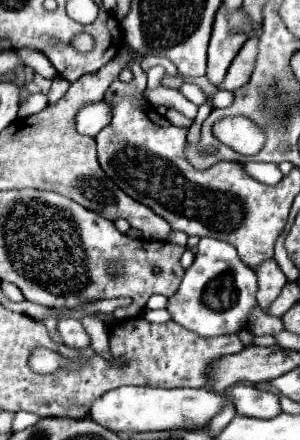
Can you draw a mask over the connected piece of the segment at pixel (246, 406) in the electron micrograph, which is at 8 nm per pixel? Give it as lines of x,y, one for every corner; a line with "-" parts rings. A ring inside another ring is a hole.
236,384
230,392
232,402
236,406
236,412
242,416
254,416
254,418
272,418
280,414
278,398
270,392
262,392
254,386

